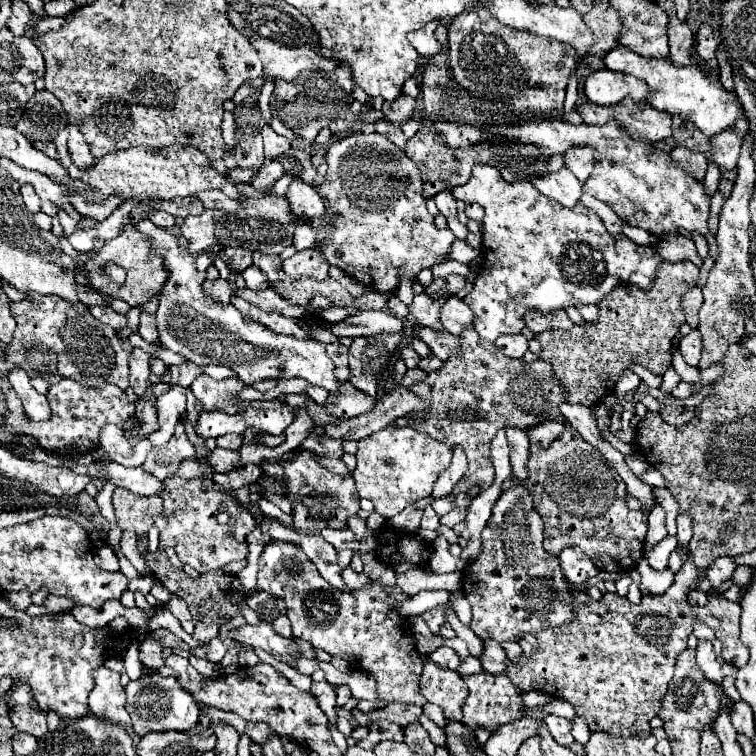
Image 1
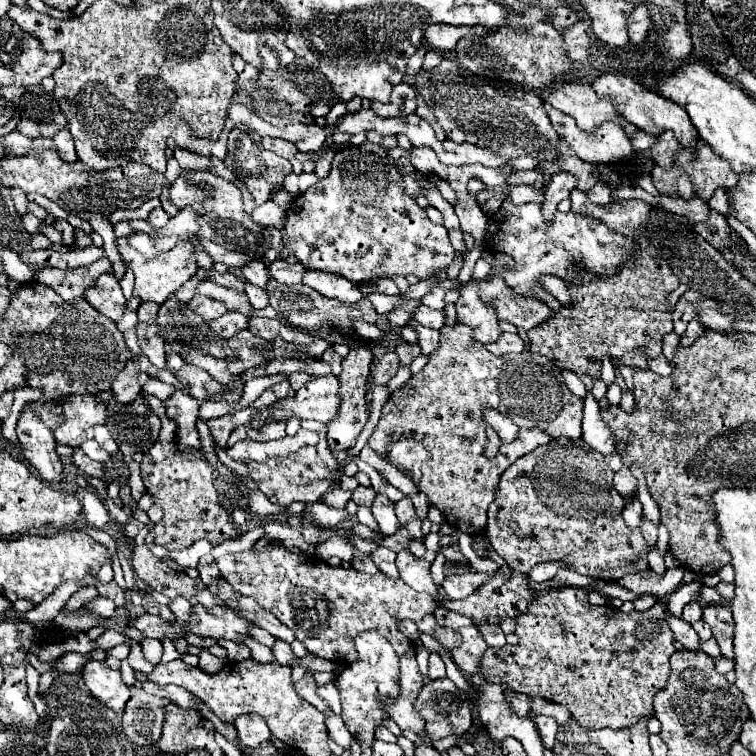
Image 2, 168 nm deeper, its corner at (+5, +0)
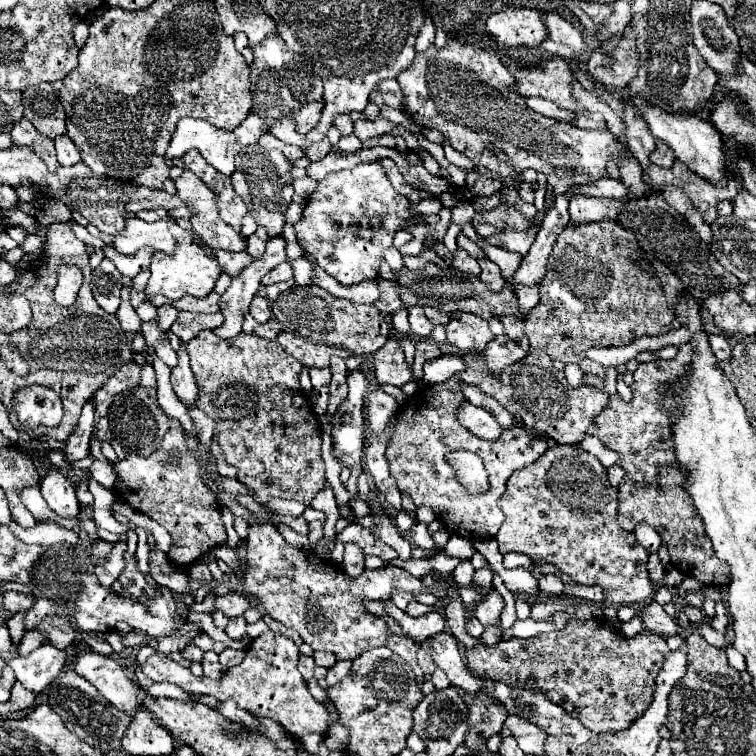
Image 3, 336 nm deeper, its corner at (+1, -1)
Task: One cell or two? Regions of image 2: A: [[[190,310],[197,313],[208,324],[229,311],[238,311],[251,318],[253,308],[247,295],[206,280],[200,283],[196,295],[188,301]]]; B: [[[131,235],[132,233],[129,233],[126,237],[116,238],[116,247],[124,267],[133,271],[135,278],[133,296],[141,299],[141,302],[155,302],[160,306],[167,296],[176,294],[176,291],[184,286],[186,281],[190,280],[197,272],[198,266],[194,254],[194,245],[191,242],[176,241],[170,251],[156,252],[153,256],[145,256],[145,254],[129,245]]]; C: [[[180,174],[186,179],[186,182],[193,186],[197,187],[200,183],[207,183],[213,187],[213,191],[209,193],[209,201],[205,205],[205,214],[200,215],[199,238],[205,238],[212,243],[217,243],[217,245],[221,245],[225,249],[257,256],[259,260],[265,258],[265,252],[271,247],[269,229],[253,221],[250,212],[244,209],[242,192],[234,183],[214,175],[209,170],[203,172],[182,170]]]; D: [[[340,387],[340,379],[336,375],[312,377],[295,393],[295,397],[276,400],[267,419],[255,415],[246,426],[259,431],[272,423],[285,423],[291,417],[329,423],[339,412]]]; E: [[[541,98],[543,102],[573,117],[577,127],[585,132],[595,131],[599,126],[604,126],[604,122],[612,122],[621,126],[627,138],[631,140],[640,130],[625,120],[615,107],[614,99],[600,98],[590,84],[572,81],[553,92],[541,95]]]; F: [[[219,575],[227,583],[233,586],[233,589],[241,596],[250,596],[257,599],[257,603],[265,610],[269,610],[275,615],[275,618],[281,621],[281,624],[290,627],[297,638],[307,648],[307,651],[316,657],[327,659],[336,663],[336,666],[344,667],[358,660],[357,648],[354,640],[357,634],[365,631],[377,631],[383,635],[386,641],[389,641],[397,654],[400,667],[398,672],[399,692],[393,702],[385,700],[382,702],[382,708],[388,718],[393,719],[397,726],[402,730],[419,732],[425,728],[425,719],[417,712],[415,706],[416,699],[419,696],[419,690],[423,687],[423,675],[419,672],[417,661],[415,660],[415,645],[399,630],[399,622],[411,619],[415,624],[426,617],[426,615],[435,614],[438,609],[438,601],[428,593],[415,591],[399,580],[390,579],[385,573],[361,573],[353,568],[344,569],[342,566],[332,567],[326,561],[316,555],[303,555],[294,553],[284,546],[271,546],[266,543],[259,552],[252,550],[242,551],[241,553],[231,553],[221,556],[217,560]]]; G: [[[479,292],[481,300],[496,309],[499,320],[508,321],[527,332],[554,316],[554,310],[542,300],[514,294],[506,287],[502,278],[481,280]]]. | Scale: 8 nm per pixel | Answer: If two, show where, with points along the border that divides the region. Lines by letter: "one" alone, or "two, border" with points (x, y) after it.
A: two, border (196, 294), (206, 294), (216, 298), (224, 305), (227, 311)
B: one
C: one
D: one
E: one
F: one
G: one

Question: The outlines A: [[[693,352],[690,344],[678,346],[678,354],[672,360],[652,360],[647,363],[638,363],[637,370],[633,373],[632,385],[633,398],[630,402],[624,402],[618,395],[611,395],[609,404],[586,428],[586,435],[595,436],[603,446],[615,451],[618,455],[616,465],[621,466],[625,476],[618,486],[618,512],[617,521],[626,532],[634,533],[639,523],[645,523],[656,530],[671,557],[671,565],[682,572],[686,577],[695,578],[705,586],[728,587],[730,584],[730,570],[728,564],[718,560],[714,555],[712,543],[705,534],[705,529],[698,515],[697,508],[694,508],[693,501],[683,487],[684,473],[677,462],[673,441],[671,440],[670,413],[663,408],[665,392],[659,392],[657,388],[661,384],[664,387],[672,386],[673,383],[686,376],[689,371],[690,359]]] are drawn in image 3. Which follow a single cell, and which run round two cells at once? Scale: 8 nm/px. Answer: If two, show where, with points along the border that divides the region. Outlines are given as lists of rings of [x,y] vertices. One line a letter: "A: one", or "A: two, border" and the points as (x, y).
A: one

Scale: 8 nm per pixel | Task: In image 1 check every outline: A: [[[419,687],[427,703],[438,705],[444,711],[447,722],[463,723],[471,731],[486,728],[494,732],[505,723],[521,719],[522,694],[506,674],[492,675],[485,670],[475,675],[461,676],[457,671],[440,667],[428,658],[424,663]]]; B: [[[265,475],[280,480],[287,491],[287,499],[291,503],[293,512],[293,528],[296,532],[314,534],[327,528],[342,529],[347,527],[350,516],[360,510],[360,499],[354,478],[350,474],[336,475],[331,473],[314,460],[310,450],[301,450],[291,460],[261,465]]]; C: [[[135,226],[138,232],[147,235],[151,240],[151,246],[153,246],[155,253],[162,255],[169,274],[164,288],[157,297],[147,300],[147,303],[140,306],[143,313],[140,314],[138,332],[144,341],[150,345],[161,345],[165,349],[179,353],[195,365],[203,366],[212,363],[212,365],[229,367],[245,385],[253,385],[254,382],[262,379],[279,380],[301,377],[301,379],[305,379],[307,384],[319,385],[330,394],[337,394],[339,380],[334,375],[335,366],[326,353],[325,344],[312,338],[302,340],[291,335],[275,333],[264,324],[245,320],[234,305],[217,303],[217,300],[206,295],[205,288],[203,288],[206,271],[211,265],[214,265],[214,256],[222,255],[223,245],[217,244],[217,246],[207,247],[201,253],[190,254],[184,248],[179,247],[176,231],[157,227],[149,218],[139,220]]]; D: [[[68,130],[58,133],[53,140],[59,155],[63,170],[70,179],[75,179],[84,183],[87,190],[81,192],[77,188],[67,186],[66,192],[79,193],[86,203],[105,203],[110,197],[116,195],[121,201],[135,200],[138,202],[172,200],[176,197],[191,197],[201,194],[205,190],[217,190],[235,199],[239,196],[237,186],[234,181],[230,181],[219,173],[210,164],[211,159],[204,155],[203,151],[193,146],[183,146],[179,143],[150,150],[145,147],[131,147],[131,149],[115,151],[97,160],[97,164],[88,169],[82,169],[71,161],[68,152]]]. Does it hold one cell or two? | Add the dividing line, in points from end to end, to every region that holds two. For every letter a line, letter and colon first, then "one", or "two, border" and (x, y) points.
A: two, border (462, 676), (461, 678), (468, 690), (462, 704), (462, 717), (460, 719), (462, 722)
B: one
C: two, border (157, 297), (158, 305), (154, 316), (158, 342), (160, 344)
D: one

